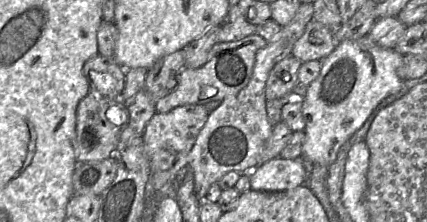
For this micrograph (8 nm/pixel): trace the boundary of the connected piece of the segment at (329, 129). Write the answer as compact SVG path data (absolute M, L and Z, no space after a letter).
M367 36L344 40L322 62L319 76L308 87L303 100L305 140L302 157L313 164L331 165L340 147L364 124L376 106L402 88L397 69L403 55L383 48Z

